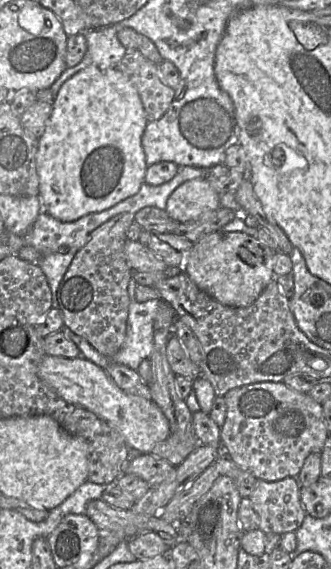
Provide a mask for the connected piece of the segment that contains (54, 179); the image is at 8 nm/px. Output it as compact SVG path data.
M91 64L66 80L54 97L51 115L38 142L36 169L42 212L62 222L73 222L135 195L144 182L147 169L142 147L147 123L136 87L118 68L101 69Z

